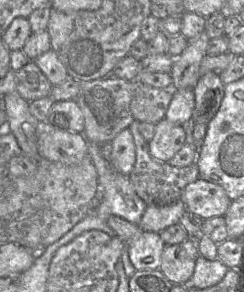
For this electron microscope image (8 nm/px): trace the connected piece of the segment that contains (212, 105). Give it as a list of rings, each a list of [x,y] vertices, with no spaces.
[[[207,73],[194,87],[195,107],[190,122],[208,124],[216,115],[224,94],[224,84],[219,75]]]

